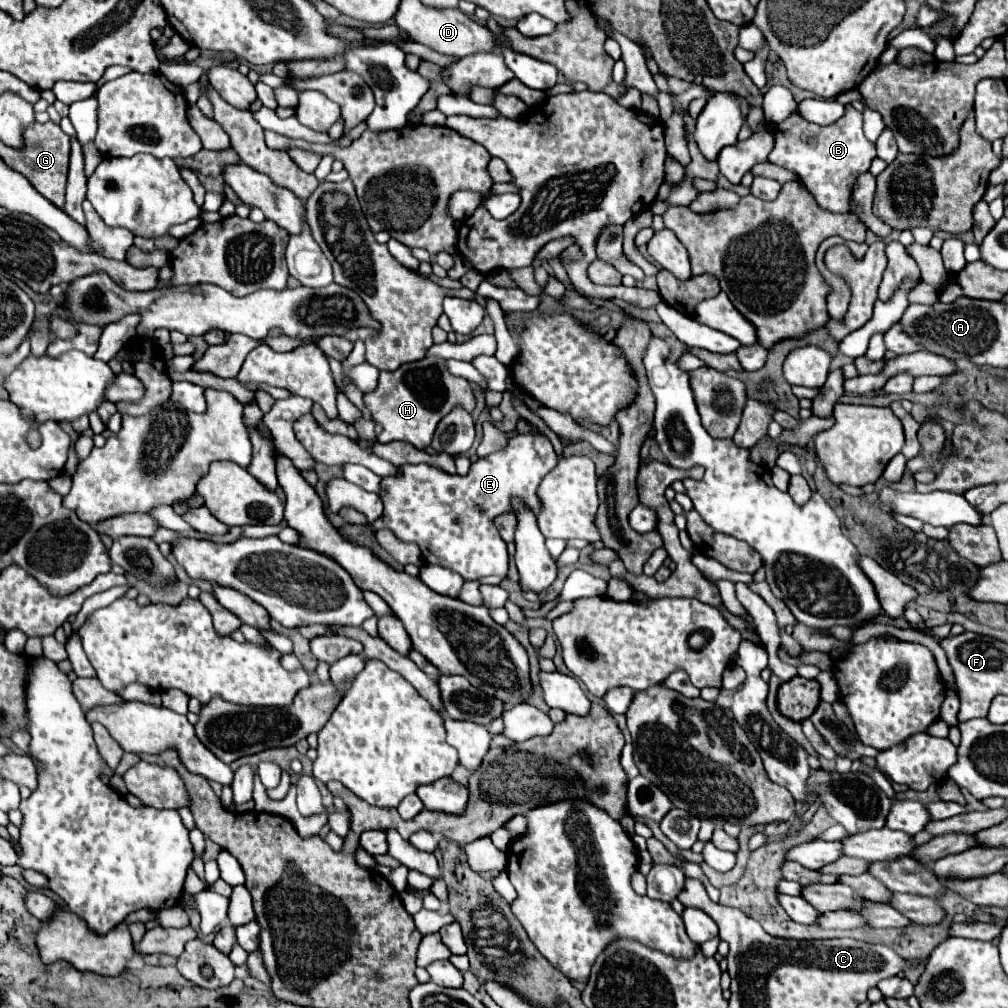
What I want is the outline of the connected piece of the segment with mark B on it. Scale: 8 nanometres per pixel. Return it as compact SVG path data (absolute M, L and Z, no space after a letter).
M851 104L846 105L846 112L837 123L821 127L809 123L799 113L793 113L783 123L775 125L775 147L769 153L769 161L785 167L801 177L805 187L813 193L817 203L835 213L849 211L849 197L857 177L869 171L871 161L875 159L875 145L865 139L861 129L861 113Z

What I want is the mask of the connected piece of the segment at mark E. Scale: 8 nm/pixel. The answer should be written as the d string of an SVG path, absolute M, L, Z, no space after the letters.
M515 435L505 451L487 455L483 459L477 459L471 463L471 469L467 475L447 475L445 471L437 471L439 467L427 467L423 463L407 463L407 467L399 467L399 475L395 479L381 479L383 495L383 515L367 525L343 525L337 527L337 531L349 541L359 547L371 549L371 543L375 539L375 533L379 529L389 529L395 533L397 539L415 543L421 549L423 563L431 565L441 565L447 567L455 573L459 573L463 579L479 579L487 575L497 575L501 579L507 577L507 567L509 567L509 555L507 555L507 545L503 543L499 531L493 525L493 519L503 513L513 513L513 499L521 499L525 507L529 507L535 515L539 513L539 497L535 495L539 483L543 481L543 475L555 467L557 455L553 451L551 441L545 435Z

